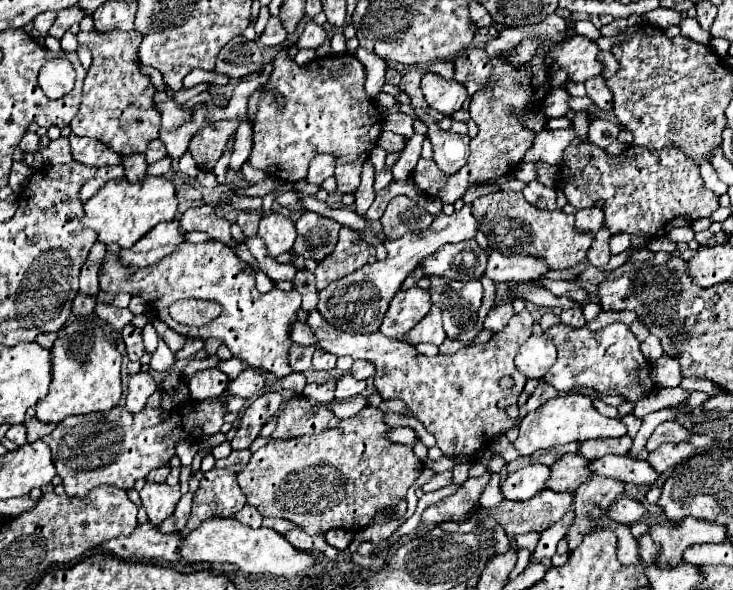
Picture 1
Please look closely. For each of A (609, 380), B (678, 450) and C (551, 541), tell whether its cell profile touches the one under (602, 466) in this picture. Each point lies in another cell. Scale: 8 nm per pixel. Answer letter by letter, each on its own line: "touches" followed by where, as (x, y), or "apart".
A: apart
B: touches (652, 467)
C: apart

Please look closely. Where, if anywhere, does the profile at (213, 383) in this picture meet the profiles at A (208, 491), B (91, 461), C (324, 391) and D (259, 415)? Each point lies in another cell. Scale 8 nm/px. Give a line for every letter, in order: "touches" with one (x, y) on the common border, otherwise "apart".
A: apart
B: touches (208, 399)
C: apart
D: apart

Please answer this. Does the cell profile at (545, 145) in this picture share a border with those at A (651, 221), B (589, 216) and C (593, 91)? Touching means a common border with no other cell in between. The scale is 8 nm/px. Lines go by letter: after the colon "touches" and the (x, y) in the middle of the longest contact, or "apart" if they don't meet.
A: touches (564, 150)
B: apart
C: apart

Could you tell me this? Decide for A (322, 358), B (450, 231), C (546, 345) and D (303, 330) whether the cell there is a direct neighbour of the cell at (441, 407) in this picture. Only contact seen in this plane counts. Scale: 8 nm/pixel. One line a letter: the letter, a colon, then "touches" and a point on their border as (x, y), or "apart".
A: touches (327, 352)
B: touches (339, 328)
C: touches (516, 354)
D: touches (313, 334)

